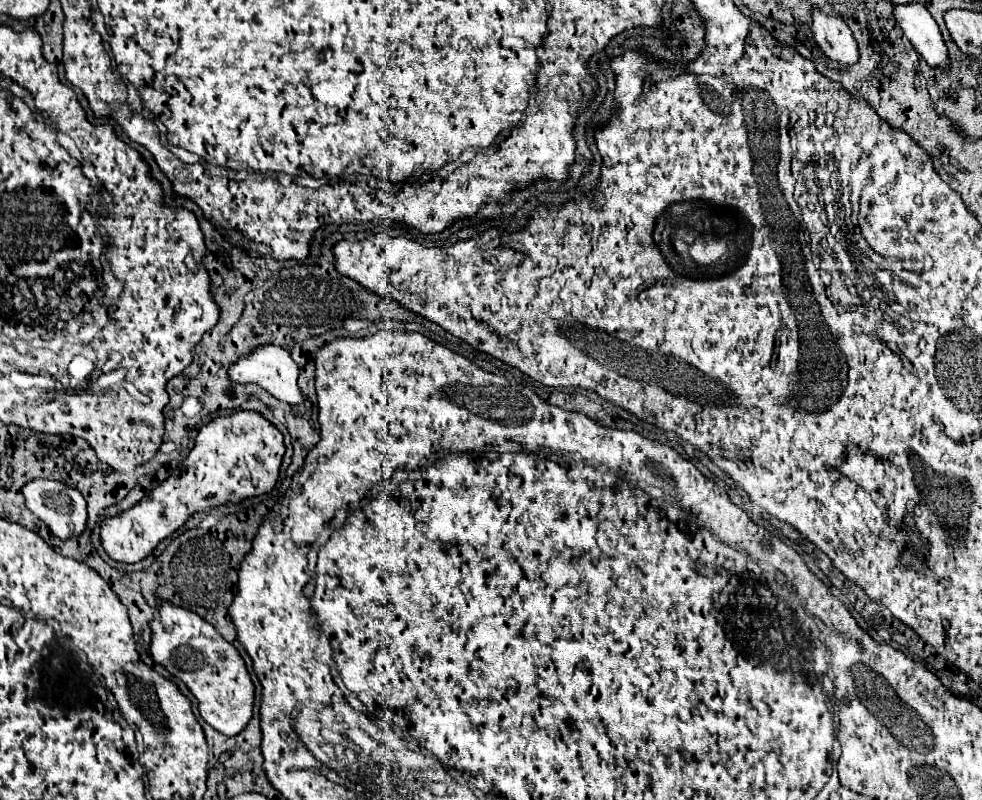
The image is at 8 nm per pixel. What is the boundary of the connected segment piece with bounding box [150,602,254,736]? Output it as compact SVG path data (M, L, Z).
M160 602L152 628L152 656L170 674L180 678L198 700L200 716L226 736L240 734L252 718L254 684L246 672L246 664L238 650L226 642L212 624L190 610Z

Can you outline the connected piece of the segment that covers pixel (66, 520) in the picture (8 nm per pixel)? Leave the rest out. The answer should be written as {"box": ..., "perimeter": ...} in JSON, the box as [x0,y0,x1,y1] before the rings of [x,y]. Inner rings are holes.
{"box":[22,480,88,540],"perimeter":[[[32,480],[22,488],[22,494],[26,498],[26,508],[36,514],[60,540],[68,540],[72,536],[80,536],[86,530],[86,520],[88,520],[88,512],[86,512],[86,500],[84,496],[76,490],[70,488],[62,482],[56,480]]]}

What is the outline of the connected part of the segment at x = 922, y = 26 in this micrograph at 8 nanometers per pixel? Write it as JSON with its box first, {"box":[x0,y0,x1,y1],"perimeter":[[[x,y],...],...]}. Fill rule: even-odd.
{"box":[894,4,950,72],"perimeter":[[[922,4],[894,6],[894,16],[898,18],[906,38],[912,42],[922,60],[930,68],[942,68],[948,72],[950,70],[948,48],[928,8]]]}

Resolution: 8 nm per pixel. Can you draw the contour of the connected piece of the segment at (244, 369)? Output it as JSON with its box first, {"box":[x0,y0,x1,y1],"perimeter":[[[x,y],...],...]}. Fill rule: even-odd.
{"box":[230,346,306,406],"perimeter":[[[260,346],[256,348],[256,352],[240,358],[232,368],[230,368],[230,378],[238,384],[246,384],[246,382],[254,382],[260,388],[264,388],[268,394],[272,394],[276,400],[280,402],[288,402],[290,406],[300,406],[306,402],[304,392],[298,388],[298,366],[296,362],[290,358],[288,350],[280,348],[280,346]]]}

